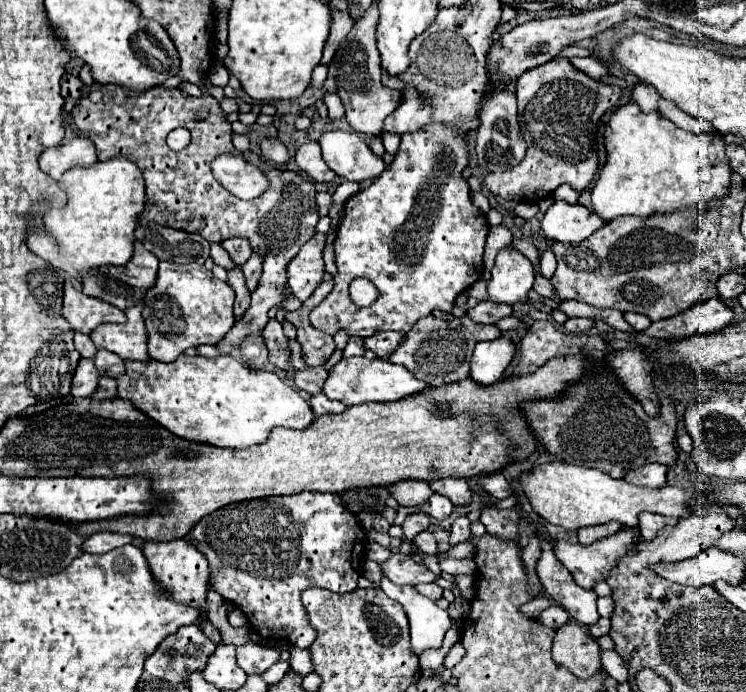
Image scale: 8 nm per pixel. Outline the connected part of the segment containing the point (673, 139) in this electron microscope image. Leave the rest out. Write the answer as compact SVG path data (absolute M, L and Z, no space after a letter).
M636 103L622 105L614 111L604 129L608 159L600 171L600 177L592 189L592 205L596 215L604 221L612 221L620 215L656 215L672 211L698 211L700 203L720 201L728 195L730 189L730 167L728 157L724 155L724 139L720 135L694 135L684 129L678 129L672 121L648 113L644 115Z

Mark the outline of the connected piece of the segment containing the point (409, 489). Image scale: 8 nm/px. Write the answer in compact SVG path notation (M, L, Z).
M406 479L406 481L394 483L390 485L390 491L392 491L392 497L404 507L420 505L434 495L428 481L418 481L418 479Z

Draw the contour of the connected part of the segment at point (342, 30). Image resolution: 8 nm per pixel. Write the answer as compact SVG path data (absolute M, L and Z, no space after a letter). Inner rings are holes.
M332 9L332 29L330 29L330 35L328 35L328 41L324 45L324 57L322 57L322 65L328 65L332 61L332 57L336 55L340 43L344 43L344 39L348 37L348 33L352 31L354 27L354 21L350 19L350 15L344 11L336 11Z

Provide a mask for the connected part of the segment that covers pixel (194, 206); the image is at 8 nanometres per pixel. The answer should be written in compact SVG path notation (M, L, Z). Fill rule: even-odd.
M88 85L82 91L80 103L72 109L74 125L86 133L96 145L100 161L112 157L126 157L142 169L146 179L146 203L142 215L146 221L200 233L208 241L224 241L228 237L248 237L252 249L264 257L264 273L256 291L252 293L250 307L236 319L234 327L216 345L220 355L228 355L250 335L262 335L268 311L276 307L286 295L280 291L286 285L286 265L300 251L300 247L314 235L320 219L316 213L316 189L310 181L294 171L266 167L270 181L268 189L250 201L234 199L226 187L220 187L212 175L212 159L216 155L232 153L232 129L226 121L220 103L210 97L190 97L180 89L154 87L148 91L130 91L118 85ZM198 109L210 109L206 119L198 119ZM176 127L190 127L192 141L182 151L172 151L166 145L166 135Z

